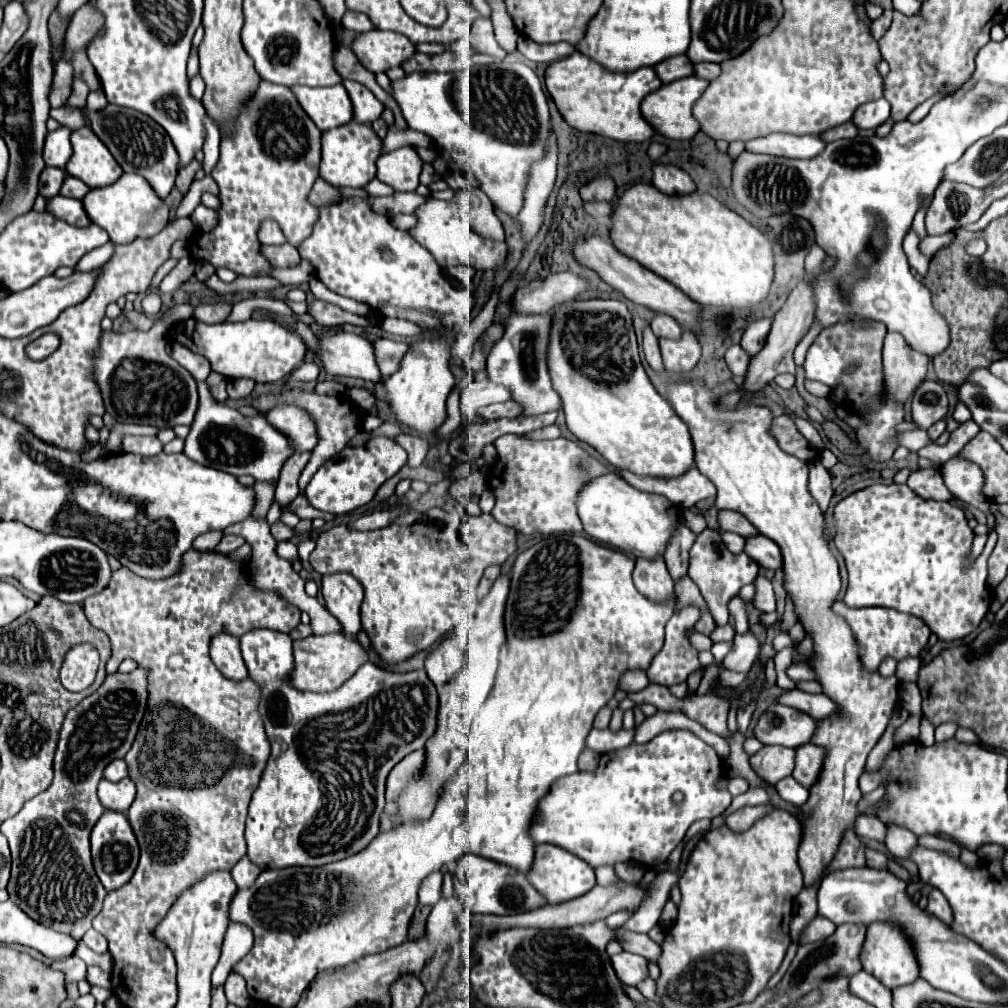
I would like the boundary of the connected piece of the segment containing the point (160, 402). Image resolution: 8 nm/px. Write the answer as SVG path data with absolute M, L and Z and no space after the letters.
M156 321L150 331L136 331L136 333L116 333L116 331L102 331L100 345L96 351L96 359L92 361L92 379L96 381L106 413L110 413L120 423L136 423L136 425L152 425L158 429L176 427L176 425L190 425L198 405L198 389L192 373L184 369L178 361L174 361L166 353L166 337L168 329L162 321Z

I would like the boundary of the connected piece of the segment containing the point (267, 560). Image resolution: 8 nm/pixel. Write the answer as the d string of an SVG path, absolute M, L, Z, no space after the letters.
M248 517L240 523L230 525L228 529L224 529L224 533L236 533L240 537L246 539L246 543L252 545L252 559L250 559L250 569L252 569L252 581L254 587L258 591L274 591L280 597L284 597L290 605L298 607L300 611L306 611L310 615L310 627L316 635L324 635L324 633L344 633L344 627L336 621L336 617L332 617L332 613L328 613L328 609L324 605L320 605L316 601L316 597L310 597L304 591L304 579L292 569L292 563L282 559L276 553L276 539L270 535L270 527L266 521L256 521L254 517Z

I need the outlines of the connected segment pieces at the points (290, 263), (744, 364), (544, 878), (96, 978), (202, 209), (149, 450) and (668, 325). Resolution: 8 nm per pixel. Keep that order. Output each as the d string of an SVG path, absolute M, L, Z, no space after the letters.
M262 245L262 253L264 257L274 265L274 267L296 267L302 259L298 255L298 249L294 245L278 245L278 247L270 247L270 245Z
M732 345L728 351L726 351L726 363L730 367L730 371L734 375L740 375L744 377L748 373L748 365L752 361L752 355L748 355L740 345Z
M544 843L544 845L536 845L536 857L534 857L532 871L528 873L528 881L548 903L564 903L568 899L588 893L596 885L596 875L594 869L574 853Z
M88 966L87 980L98 987L104 987L104 989L112 989L111 976L105 973L102 969L98 969L98 966Z
M200 203L200 205L196 207L196 211L190 215L190 219L194 221L194 225L196 225L200 231L210 231L210 229L216 225L218 215L216 215L214 209L208 209L206 205Z
M128 435L122 439L122 445L124 445L124 451L138 453L144 457L154 457L162 451L162 443L156 437L130 437Z
M656 313L656 317L650 323L652 331L656 333L656 337L672 337L678 339L682 333L682 327L676 323L676 319L664 315L664 313Z

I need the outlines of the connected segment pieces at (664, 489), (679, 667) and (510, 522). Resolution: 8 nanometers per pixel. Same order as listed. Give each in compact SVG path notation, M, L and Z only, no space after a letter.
M692 467L688 473L676 479L638 477L638 475L632 475L630 471L624 473L624 477L638 491L664 495L668 501L672 501L674 505L682 505L682 507L694 507L698 501L716 495L716 487L712 485L712 481L704 477L696 467Z
M688 605L666 623L664 649L646 671L650 683L670 687L676 683L684 683L690 673L696 671L704 673L704 665L698 659L698 651L688 643L686 635L686 631L694 627L700 615L702 611L698 607Z
M504 435L496 439L498 461L488 469L488 483L496 495L492 517L518 533L556 535L582 533L582 521L576 513L576 493L588 479L608 473L600 461L578 447L574 441L560 439L530 439L524 435Z

